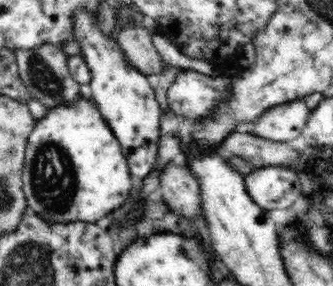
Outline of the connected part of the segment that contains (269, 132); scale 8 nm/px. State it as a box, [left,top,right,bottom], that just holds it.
[251,99,310,142]

